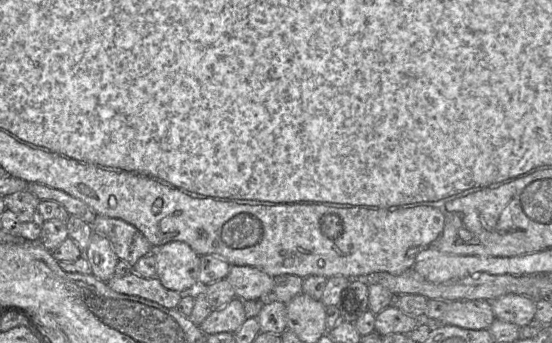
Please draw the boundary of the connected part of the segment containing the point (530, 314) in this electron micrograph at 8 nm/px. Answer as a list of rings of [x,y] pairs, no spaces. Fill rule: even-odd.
[[[507,294],[491,301],[496,319],[524,327],[535,319],[536,300],[524,295]]]

